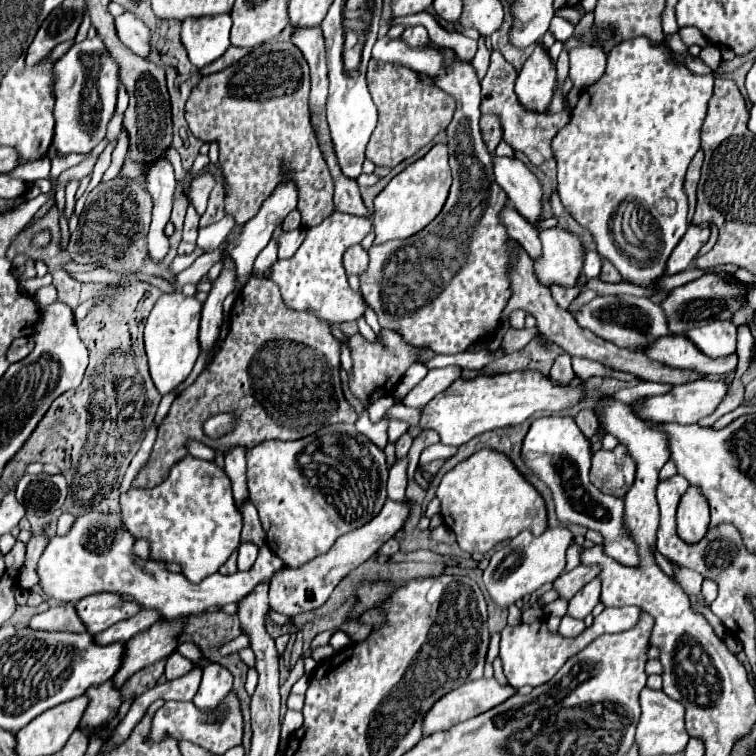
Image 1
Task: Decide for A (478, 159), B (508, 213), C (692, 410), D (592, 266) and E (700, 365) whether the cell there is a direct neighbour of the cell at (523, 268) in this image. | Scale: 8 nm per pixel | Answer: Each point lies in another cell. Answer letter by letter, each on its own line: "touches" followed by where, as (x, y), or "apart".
A: touches (509, 288)
B: touches (522, 247)
C: touches (686, 381)
D: apart
E: touches (668, 365)

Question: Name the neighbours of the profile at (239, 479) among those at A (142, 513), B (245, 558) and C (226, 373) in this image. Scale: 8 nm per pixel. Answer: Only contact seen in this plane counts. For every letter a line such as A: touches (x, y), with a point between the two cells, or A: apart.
A: touches (231, 488)
B: apart
C: touches (236, 445)

